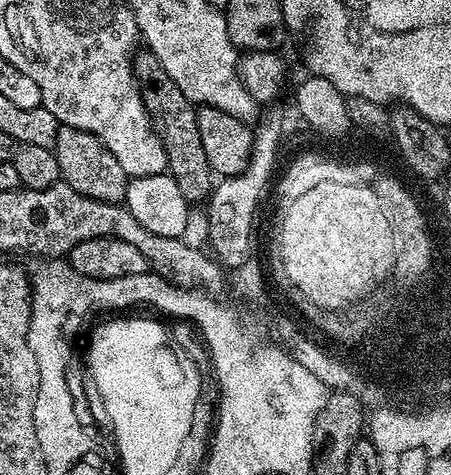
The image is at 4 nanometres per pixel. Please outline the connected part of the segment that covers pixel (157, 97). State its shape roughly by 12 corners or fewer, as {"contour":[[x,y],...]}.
{"contour":[[151,50],[135,53],[142,106],[189,202],[207,201],[214,173],[197,105]]}

